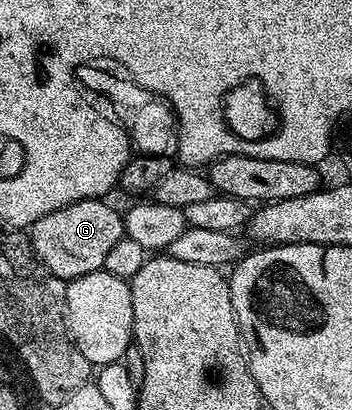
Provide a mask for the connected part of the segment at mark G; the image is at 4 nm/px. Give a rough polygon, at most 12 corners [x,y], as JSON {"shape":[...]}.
{"shape":[[79,200],[31,227],[55,276],[102,269],[125,237],[120,209]]}

